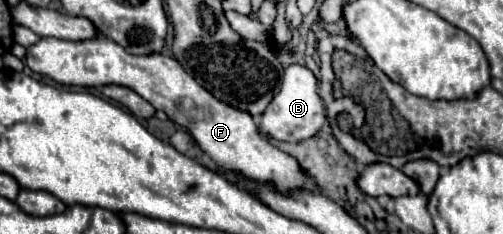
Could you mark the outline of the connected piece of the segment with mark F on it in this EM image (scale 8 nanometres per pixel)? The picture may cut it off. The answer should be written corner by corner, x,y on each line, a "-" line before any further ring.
99,36
83,42
67,42
59,38
41,38
39,44
33,44
27,52
27,66
37,72
53,78
59,84
69,86
105,86
119,84
135,90
141,98
153,104
155,110
163,110
175,124
187,128
199,148
213,158
213,162
223,172
237,172
247,182
255,182
259,186
271,186
283,194
291,194
293,190
309,190
319,192
317,182
299,166
297,158
275,148
265,136
261,136
253,118
245,110
237,110
213,94
209,94
203,86
199,86
181,64
159,52
135,56
125,52
123,46
113,42
111,38

